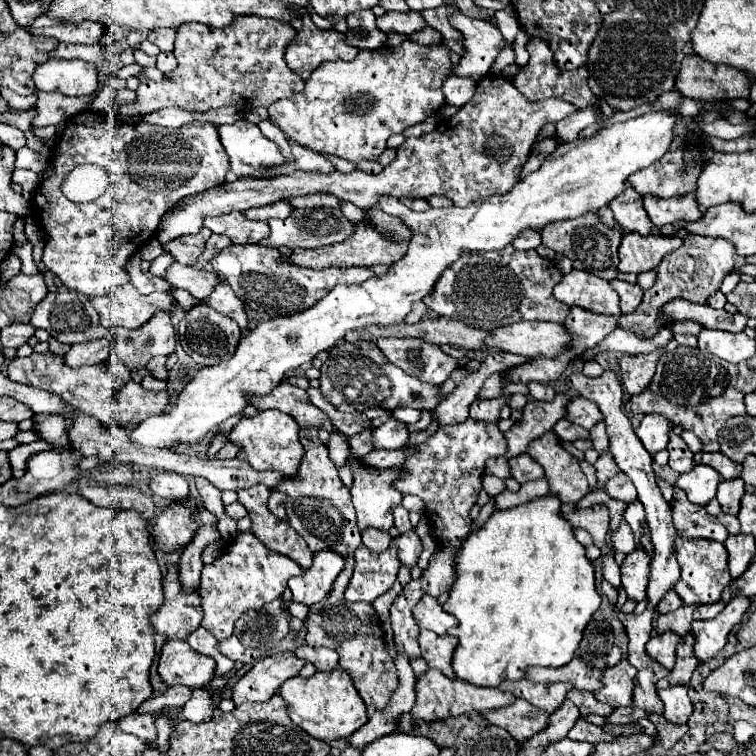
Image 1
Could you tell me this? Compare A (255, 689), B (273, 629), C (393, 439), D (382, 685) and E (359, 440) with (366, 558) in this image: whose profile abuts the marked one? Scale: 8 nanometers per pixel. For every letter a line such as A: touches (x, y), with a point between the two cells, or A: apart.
A: apart
B: apart
C: apart
D: touches (353, 601)
E: apart

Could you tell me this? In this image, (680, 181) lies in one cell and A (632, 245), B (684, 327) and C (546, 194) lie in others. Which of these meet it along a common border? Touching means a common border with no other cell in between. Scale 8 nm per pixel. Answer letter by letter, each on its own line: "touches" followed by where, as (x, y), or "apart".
A: apart
B: apart
C: touches (646, 166)

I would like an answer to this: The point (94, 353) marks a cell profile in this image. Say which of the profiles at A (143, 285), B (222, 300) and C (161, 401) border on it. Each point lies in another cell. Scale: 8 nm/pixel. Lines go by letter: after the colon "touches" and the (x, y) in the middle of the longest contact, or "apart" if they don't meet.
A: apart
B: apart
C: touches (86, 364)

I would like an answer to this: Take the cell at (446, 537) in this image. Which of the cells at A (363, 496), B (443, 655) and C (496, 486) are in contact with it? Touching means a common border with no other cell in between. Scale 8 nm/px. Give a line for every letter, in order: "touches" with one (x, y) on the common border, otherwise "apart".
A: touches (394, 480)
B: touches (418, 643)
C: touches (481, 481)

